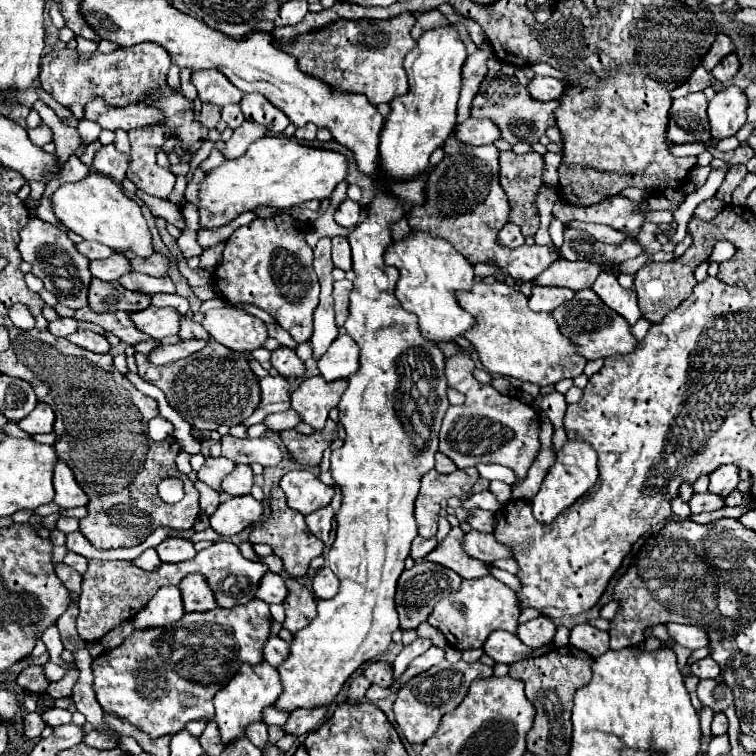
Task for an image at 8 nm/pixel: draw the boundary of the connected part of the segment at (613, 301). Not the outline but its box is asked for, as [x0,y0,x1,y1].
[592,273,642,325]

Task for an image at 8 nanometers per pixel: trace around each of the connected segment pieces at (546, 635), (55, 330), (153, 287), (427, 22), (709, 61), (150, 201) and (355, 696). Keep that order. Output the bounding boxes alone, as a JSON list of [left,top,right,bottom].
[[516,617,556,649],[48,319,78,337],[118,271,176,295],[412,9,448,39],[702,33,736,71],[138,191,186,227],[348,675,370,703]]

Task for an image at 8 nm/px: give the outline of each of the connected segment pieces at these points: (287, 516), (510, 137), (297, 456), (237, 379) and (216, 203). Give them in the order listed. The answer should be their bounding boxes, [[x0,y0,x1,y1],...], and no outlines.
[[250,485,324,577],[470,69,558,145],[280,419,336,467],[134,341,260,431],[198,137,348,229]]

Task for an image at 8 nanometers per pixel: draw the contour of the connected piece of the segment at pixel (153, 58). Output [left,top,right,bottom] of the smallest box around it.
[40,43,170,107]

